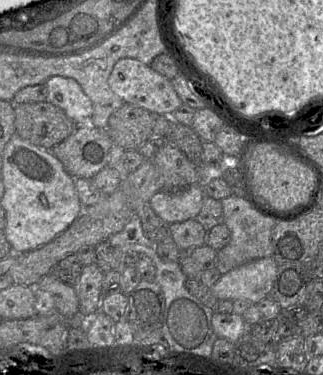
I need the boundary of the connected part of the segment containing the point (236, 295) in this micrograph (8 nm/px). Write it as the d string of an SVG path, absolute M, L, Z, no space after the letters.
M273 257L247 262L222 274L211 287L218 300L247 300L258 303L272 290L278 265Z

